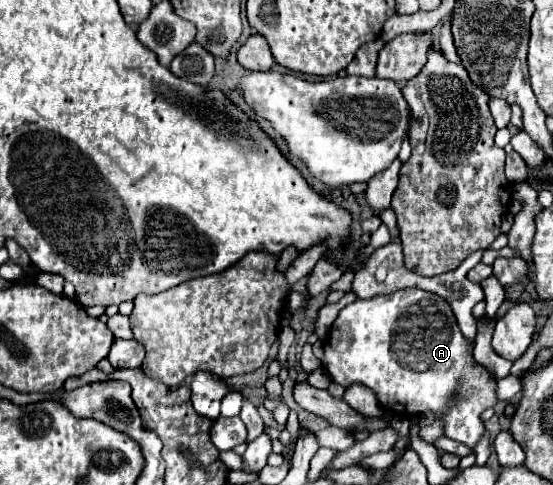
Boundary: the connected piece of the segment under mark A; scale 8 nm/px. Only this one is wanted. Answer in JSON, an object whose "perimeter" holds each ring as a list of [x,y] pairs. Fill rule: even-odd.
{"perimeter":[[[405,288],[367,300],[359,298],[347,304],[333,322],[331,334],[325,342],[323,368],[329,372],[331,380],[341,386],[349,386],[353,382],[369,386],[383,408],[395,406],[407,416],[421,416],[423,412],[441,416],[439,420],[445,436],[471,450],[475,450],[477,442],[485,434],[481,414],[499,402],[495,378],[473,358],[473,342],[461,334],[449,304],[441,296],[419,288]]]}

